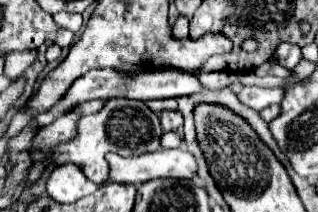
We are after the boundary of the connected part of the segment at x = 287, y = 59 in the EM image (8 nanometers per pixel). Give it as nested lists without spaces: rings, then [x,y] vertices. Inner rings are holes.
[[[282,42],[276,52],[272,54],[272,62],[284,66],[284,68],[296,68],[300,62],[302,62],[302,50],[296,46],[296,44],[288,44],[288,42]]]

